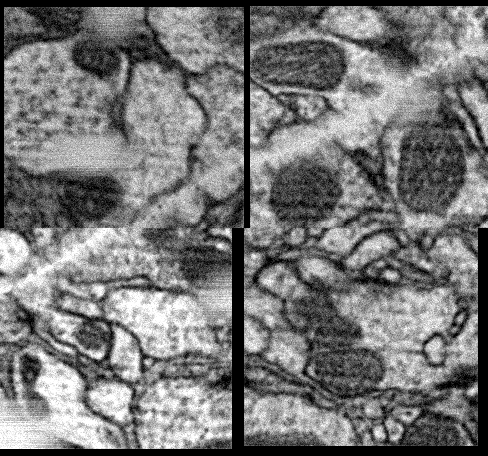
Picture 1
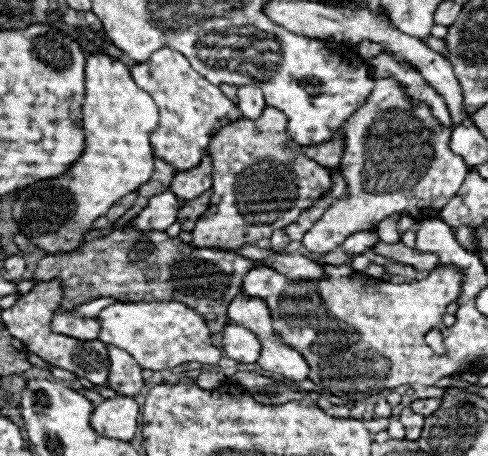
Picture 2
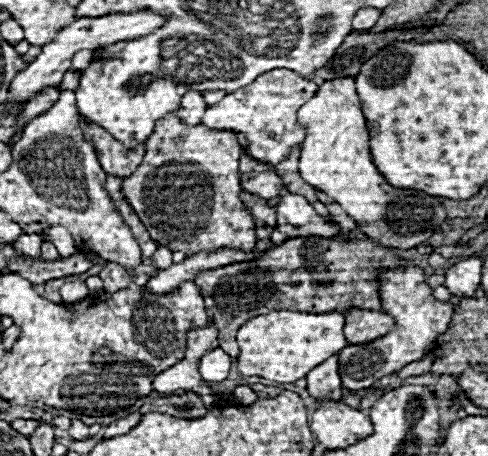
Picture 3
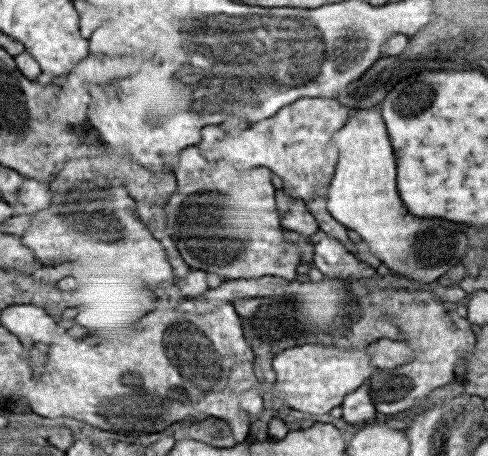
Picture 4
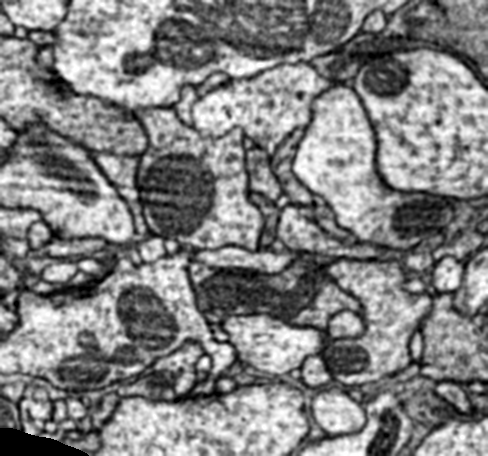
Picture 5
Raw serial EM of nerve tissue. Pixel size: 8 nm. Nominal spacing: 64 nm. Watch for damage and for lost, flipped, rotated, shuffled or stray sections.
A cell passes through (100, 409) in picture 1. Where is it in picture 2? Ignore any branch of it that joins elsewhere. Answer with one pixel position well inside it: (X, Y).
(117, 418)

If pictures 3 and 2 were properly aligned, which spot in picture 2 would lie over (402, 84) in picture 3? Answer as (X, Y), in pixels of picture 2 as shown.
(44, 71)

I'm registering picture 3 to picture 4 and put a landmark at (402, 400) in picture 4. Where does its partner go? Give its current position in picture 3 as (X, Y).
(368, 377)

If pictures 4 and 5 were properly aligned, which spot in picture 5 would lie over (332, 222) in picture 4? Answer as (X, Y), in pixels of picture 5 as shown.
(298, 186)

